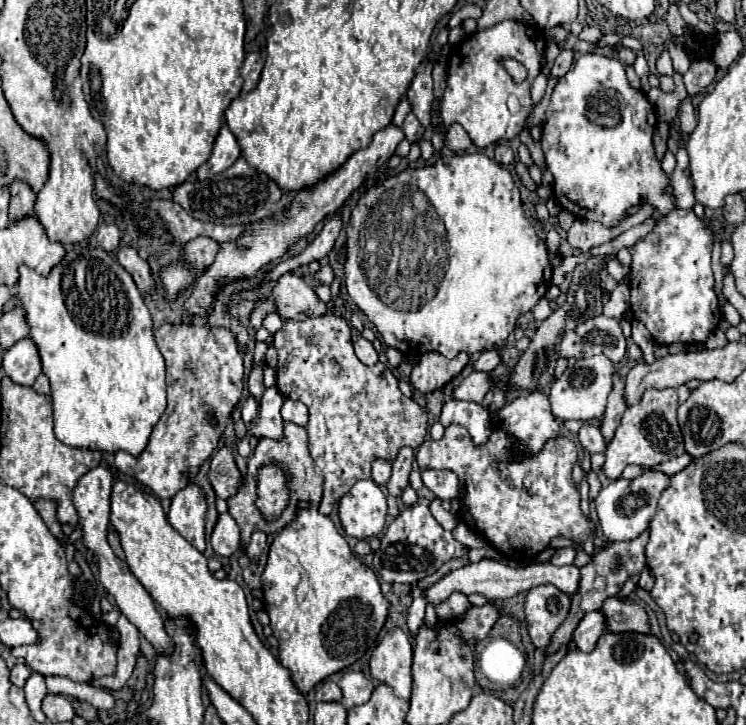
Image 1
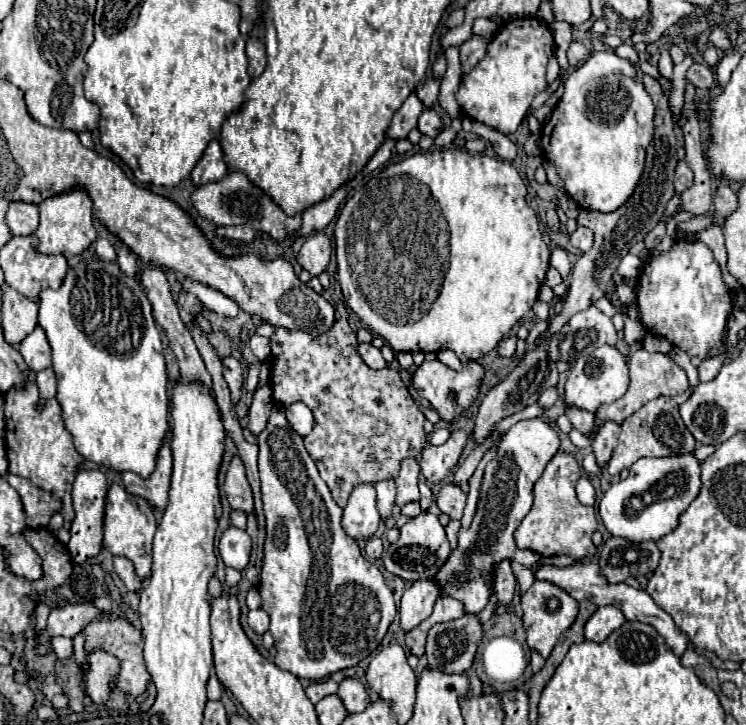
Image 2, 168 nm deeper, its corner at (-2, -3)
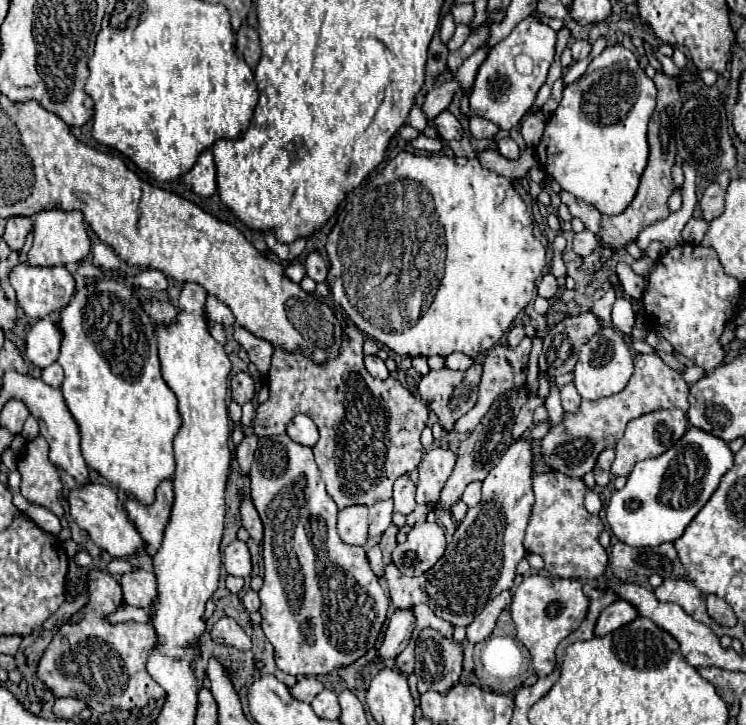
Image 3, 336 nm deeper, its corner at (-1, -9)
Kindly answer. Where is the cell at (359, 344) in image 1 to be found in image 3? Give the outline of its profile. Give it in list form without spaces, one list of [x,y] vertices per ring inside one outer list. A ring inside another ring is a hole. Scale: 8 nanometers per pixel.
[[[365,355],[365,367],[377,379],[387,379],[389,377],[389,371],[387,371],[383,359],[379,359],[377,355]]]

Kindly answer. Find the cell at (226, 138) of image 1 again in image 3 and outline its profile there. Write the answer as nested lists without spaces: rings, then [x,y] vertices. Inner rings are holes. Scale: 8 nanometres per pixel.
[[[211,149],[203,151],[193,165],[193,169],[183,177],[183,181],[203,197],[209,197],[217,191],[217,171],[215,171],[215,161]]]

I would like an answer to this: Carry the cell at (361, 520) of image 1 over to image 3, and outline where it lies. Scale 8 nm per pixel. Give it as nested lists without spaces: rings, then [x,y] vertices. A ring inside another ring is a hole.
[[[351,505],[339,511],[339,537],[349,545],[365,545],[367,543],[367,507],[365,505]]]

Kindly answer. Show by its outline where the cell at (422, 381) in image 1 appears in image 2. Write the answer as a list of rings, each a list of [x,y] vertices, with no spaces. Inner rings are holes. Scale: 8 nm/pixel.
[[[438,359],[436,361],[424,361],[416,371],[414,371],[414,377],[412,377],[412,385],[414,389],[418,391],[420,397],[428,399],[432,403],[432,407],[440,413],[442,421],[458,421],[462,417],[462,413],[474,405],[476,397],[480,395],[480,385],[482,385],[482,379],[484,379],[484,369],[480,363],[476,361],[470,361],[464,365],[462,371],[452,371],[450,367],[446,367],[444,363],[440,363]]]

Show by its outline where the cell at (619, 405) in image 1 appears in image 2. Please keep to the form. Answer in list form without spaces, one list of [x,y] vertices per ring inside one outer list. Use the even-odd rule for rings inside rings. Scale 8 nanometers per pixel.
[[[604,423],[604,427],[600,427],[596,437],[592,439],[592,451],[596,455],[598,467],[604,467],[610,461],[612,451],[618,445],[618,435],[620,435],[618,423]]]

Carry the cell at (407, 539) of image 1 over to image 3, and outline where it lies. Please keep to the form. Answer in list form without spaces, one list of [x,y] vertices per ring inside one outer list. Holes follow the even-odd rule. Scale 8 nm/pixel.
[[[429,521],[415,523],[413,529],[407,533],[407,541],[395,547],[391,563],[403,575],[423,575],[439,561],[439,557],[443,557],[445,547],[447,541],[441,525]]]

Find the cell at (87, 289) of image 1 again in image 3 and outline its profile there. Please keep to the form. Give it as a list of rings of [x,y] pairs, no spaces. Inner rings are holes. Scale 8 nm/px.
[[[99,277],[95,283],[77,289],[71,301],[57,311],[57,325],[63,335],[61,353],[57,359],[65,371],[61,391],[79,427],[85,463],[103,475],[111,485],[149,505],[155,499],[155,487],[159,481],[173,477],[173,437],[181,427],[181,419],[177,413],[175,393],[163,381],[159,371],[157,339],[147,311],[133,289],[117,279]]]

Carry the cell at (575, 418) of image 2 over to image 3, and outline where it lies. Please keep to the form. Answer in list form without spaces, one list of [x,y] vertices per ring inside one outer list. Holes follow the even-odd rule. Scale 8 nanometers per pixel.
[[[569,383],[569,385],[565,385],[561,389],[561,403],[563,403],[563,409],[567,413],[575,413],[575,409],[579,409],[581,397],[579,397],[579,393],[577,393],[577,389],[575,389],[573,383]]]

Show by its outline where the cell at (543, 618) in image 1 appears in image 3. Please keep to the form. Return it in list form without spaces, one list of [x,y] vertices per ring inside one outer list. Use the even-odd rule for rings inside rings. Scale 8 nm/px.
[[[537,573],[523,577],[521,585],[513,593],[511,617],[517,629],[517,639],[529,649],[535,673],[547,677],[555,667],[557,645],[575,631],[585,619],[589,601],[581,591],[581,583],[575,579],[551,579]]]

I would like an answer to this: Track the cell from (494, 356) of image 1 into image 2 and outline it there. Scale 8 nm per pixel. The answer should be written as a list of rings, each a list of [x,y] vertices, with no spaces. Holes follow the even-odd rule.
[[[516,335],[506,337],[506,339],[500,343],[500,347],[498,347],[500,355],[502,355],[502,357],[512,357],[512,355],[514,355],[514,351],[516,351],[516,341],[518,341],[518,337],[516,337]]]

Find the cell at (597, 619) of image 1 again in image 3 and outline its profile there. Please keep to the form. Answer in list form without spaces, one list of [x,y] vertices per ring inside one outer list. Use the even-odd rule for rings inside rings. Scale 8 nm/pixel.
[[[615,601],[601,611],[595,625],[595,635],[605,637],[607,633],[631,623],[635,617],[637,617],[637,611],[627,601]]]

